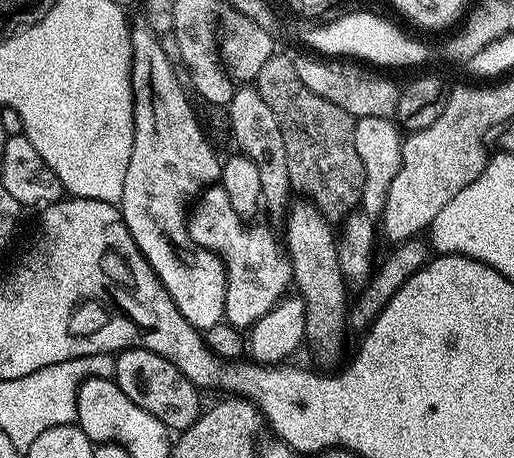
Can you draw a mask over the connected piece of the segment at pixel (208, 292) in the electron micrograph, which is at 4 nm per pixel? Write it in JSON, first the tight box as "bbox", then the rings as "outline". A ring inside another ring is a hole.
{"bbox":[118,22,226,330],"outline":[[[144,22],[139,24],[133,23],[130,28],[132,37],[130,38],[130,46],[132,47],[132,105],[134,106],[134,146],[130,150],[130,162],[126,166],[126,182],[122,186],[122,198],[118,205],[120,215],[124,217],[126,226],[130,230],[130,234],[134,238],[134,242],[138,246],[138,250],[146,258],[146,262],[150,262],[150,266],[154,270],[154,274],[162,282],[164,289],[170,294],[170,298],[174,302],[174,306],[178,306],[178,310],[182,314],[182,318],[186,318],[186,322],[190,326],[201,330],[207,330],[210,326],[221,323],[224,320],[224,302],[226,300],[226,270],[224,265],[220,263],[220,257],[216,253],[200,248],[190,238],[188,233],[188,217],[186,213],[190,208],[190,201],[199,197],[205,188],[215,185],[220,179],[220,170],[222,167],[221,157],[216,157],[214,149],[208,145],[208,140],[204,137],[204,132],[200,129],[200,124],[196,121],[196,112],[192,109],[192,104],[188,101],[188,96],[184,93],[184,88],[180,85],[178,70],[170,62],[170,58],[166,58],[166,54],[162,51],[162,40],[159,35],[154,33],[151,28]]]}

